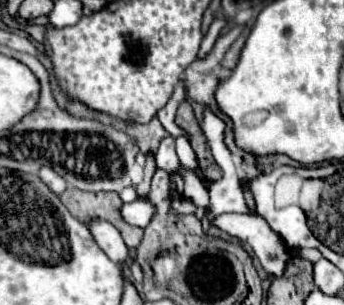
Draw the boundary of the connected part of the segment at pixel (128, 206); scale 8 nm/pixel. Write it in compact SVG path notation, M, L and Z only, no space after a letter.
M137 199L133 203L125 203L121 207L121 215L123 219L129 223L129 225L135 225L135 227L147 227L151 217L155 213L155 207L147 201L147 199Z

